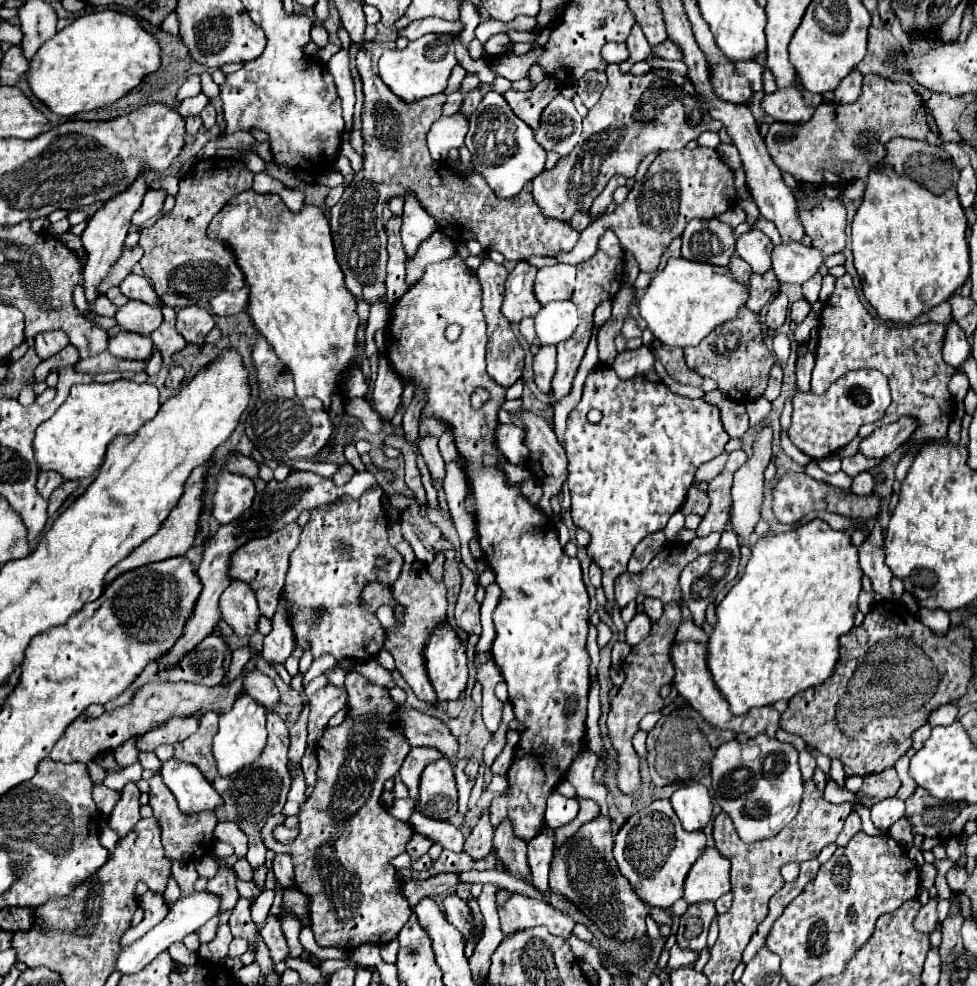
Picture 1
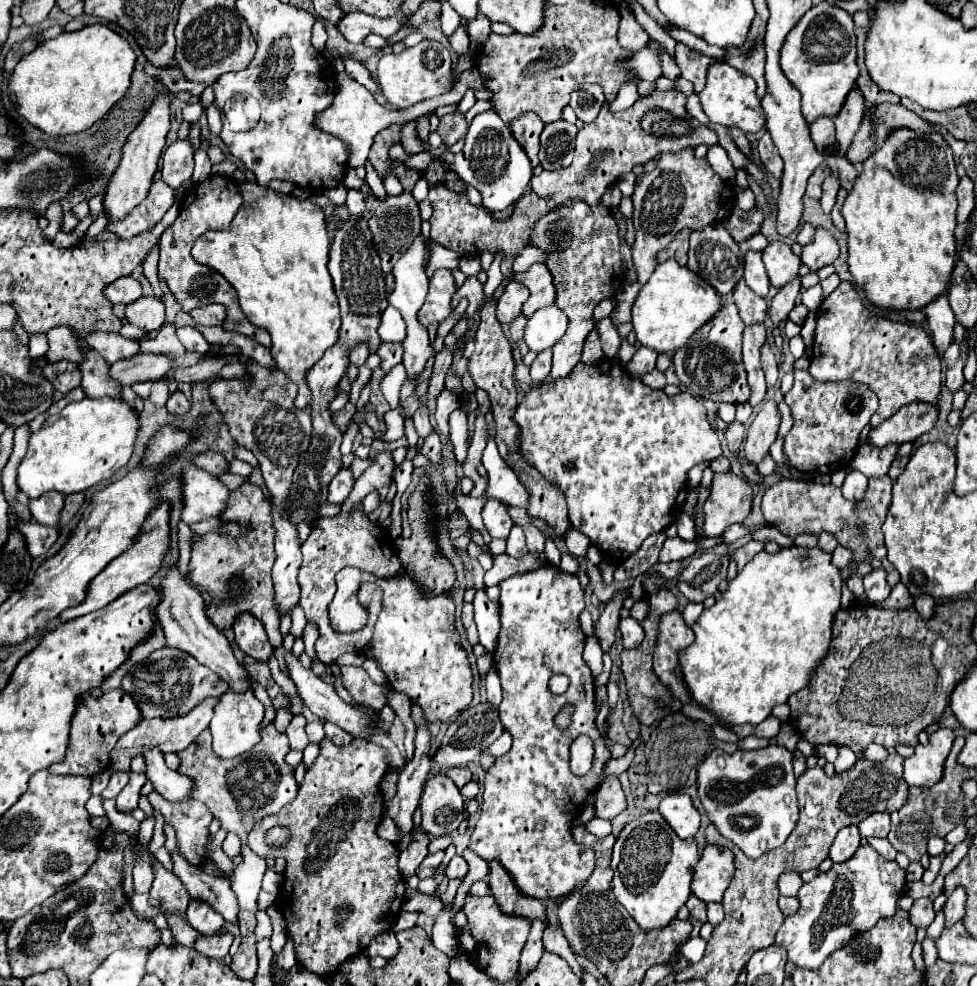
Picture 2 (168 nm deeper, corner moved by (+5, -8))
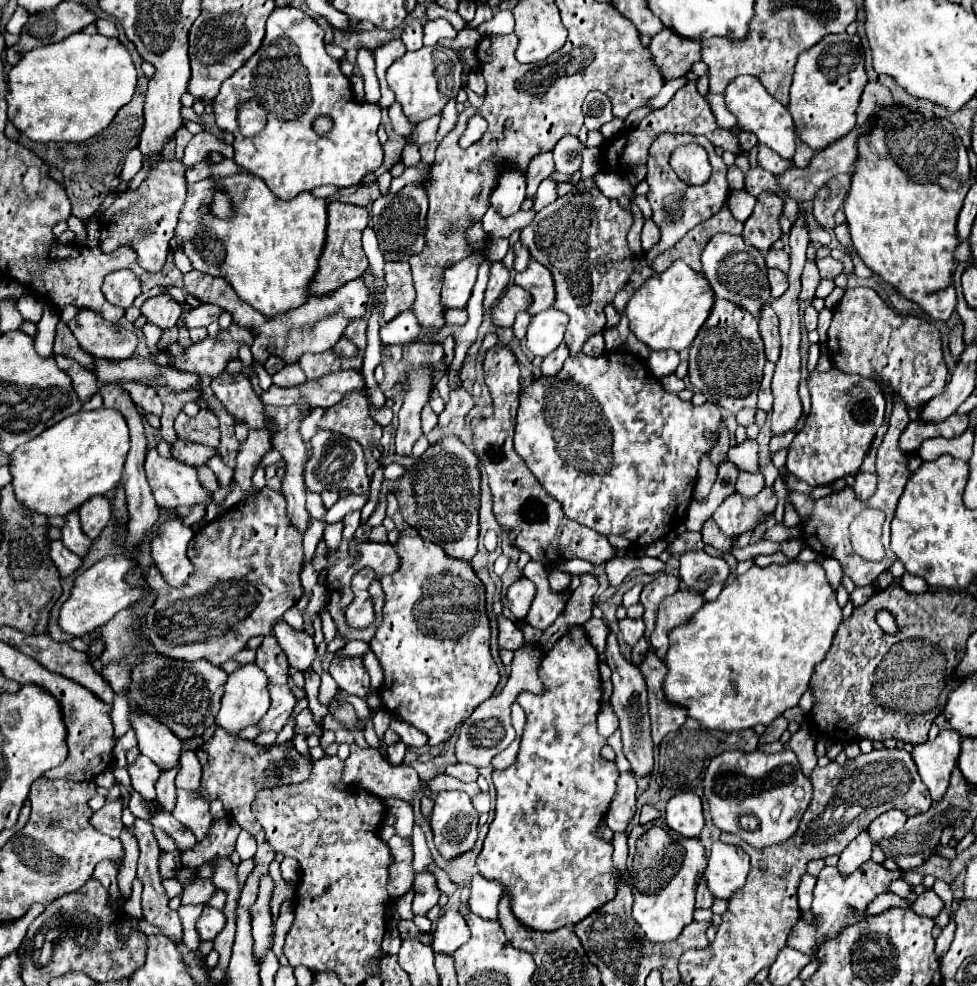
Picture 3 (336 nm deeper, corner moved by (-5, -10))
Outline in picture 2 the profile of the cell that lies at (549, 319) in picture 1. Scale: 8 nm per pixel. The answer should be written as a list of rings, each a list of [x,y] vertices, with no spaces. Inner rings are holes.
[[[555,304],[545,306],[537,310],[527,326],[525,326],[525,344],[533,352],[543,352],[547,348],[553,348],[553,344],[565,334],[567,330],[567,318],[563,310],[559,310]]]

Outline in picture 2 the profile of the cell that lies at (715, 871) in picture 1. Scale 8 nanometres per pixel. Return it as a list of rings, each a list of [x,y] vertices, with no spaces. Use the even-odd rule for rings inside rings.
[[[707,844],[693,870],[691,892],[703,902],[721,902],[735,874],[733,858],[735,856],[729,848]]]

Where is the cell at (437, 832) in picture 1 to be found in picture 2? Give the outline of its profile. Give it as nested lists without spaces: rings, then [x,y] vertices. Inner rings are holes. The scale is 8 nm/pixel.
[[[455,856],[455,858],[449,862],[449,866],[447,866],[447,870],[445,870],[445,876],[447,876],[447,878],[463,880],[463,878],[467,876],[467,872],[469,872],[469,866],[467,866],[465,858],[463,858],[463,856]]]

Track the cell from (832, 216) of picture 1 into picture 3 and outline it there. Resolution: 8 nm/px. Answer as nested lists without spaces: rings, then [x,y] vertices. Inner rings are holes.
[[[827,256],[827,258],[817,260],[817,268],[821,272],[821,278],[835,278],[837,274],[843,272],[843,262]]]

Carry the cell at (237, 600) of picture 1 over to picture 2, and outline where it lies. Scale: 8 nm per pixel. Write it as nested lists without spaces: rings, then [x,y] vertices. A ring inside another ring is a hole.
[[[241,614],[233,624],[233,632],[239,650],[257,662],[267,662],[275,654],[275,648],[267,640],[265,628],[251,614]]]

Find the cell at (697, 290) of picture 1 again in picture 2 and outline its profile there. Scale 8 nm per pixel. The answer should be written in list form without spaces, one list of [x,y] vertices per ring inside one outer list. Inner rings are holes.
[[[665,260],[657,264],[649,282],[635,298],[631,324],[635,324],[635,338],[641,346],[665,354],[685,346],[685,342],[695,334],[695,330],[701,328],[709,318],[713,318],[719,308],[721,296],[713,292],[713,288],[705,280],[701,280],[689,268],[679,266],[675,260]]]

